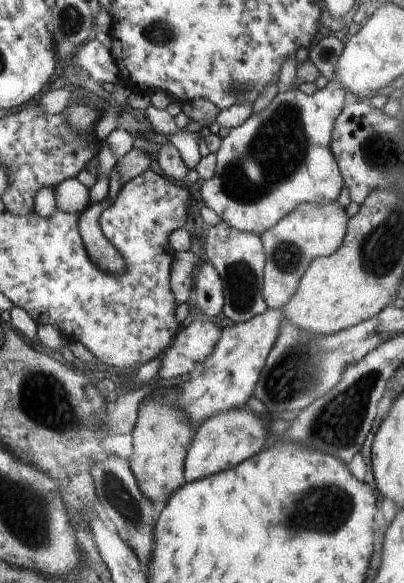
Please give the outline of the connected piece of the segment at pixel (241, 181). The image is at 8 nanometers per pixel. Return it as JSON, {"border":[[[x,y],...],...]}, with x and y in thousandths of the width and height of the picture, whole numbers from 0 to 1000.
{"border":[[[827,134],[772,165],[743,153],[688,160],[639,196],[572,220],[535,261],[530,305],[502,312],[507,352],[594,398],[646,403],[745,348],[834,343],[854,312],[817,257],[827,206],[861,160]]]}

